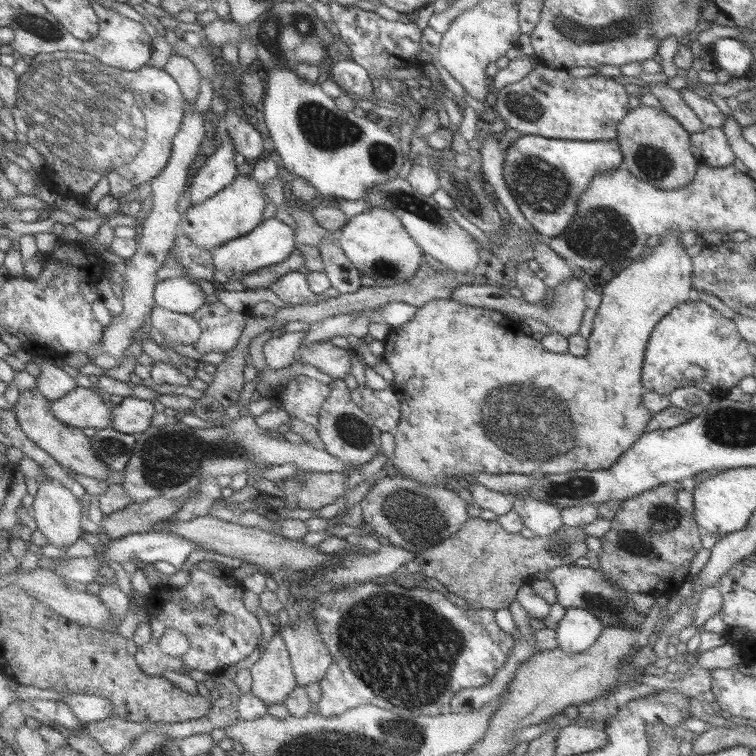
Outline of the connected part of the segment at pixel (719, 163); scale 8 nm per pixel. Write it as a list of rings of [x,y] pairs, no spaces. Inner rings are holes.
[[[704,127],[700,132],[691,134],[691,150],[699,165],[724,168],[736,160],[728,141],[723,127]]]

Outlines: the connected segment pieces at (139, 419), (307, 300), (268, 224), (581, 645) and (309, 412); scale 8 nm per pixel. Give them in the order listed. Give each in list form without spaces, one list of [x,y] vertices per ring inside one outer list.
[[[126,397],[114,406],[114,428],[124,434],[142,434],[152,428],[152,418],[156,414],[156,404],[150,400]]]
[[[299,271],[285,274],[269,289],[279,300],[290,305],[310,305],[320,302],[318,296],[308,286],[307,276]]]
[[[272,217],[257,226],[252,233],[236,238],[220,245],[213,251],[213,257],[220,272],[226,274],[230,281],[239,280],[241,276],[264,269],[266,266],[277,265],[288,258],[296,248],[295,230],[284,222]]]
[[[566,609],[556,630],[556,648],[566,654],[580,654],[594,645],[605,626],[589,610]]]
[[[295,376],[284,389],[281,396],[281,406],[289,412],[289,416],[307,422],[308,426],[319,424],[319,412],[323,402],[330,394],[331,386],[322,381],[306,377]]]

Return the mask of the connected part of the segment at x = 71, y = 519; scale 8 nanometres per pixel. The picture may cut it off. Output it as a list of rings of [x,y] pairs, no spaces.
[[[51,478],[36,484],[33,490],[36,498],[28,512],[36,521],[38,530],[46,534],[46,538],[50,540],[50,545],[70,548],[82,539],[82,533],[85,531],[82,528],[82,522],[85,521],[82,515],[82,504],[80,504],[80,498],[70,488],[64,486],[62,481]]]

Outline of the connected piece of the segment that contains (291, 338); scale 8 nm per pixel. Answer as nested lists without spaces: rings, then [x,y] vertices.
[[[307,331],[276,333],[263,347],[264,360],[268,368],[280,370],[295,362],[295,354],[305,339]]]

